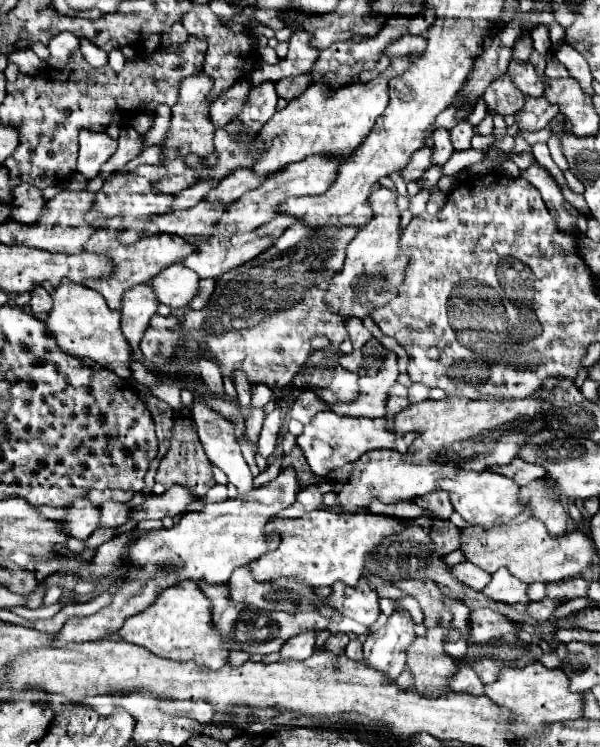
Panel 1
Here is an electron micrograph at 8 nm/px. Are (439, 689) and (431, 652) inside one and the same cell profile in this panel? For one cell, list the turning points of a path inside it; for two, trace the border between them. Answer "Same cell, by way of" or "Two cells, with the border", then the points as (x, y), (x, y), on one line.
Same cell, by way of (430, 671)

